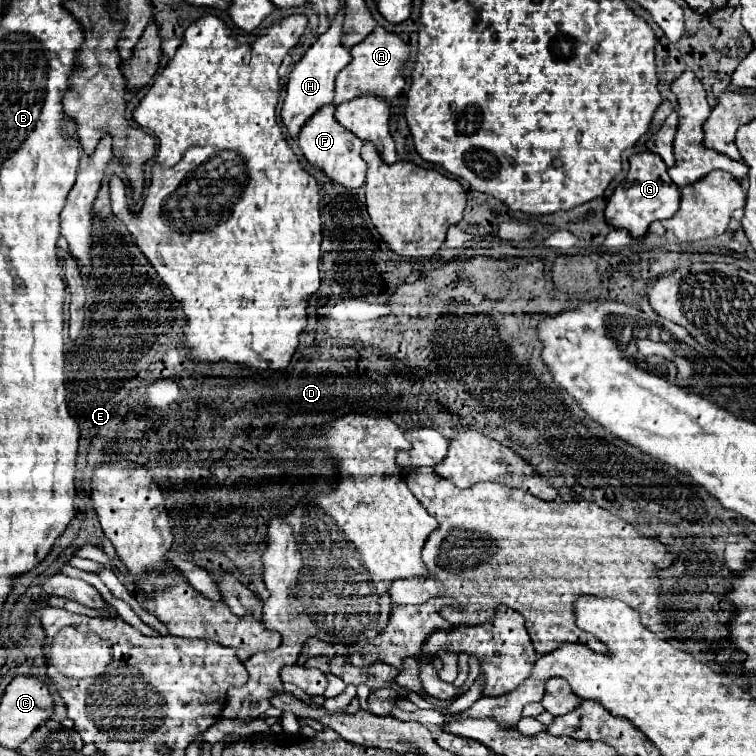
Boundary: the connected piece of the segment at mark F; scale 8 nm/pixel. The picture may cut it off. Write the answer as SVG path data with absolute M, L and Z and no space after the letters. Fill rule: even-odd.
M327 104L325 108L319 108L315 116L311 116L303 124L297 142L299 142L303 156L311 164L321 168L333 182L339 182L347 188L359 188L365 182L365 172L367 172L367 164L359 154L363 142L347 128L341 128L341 124L335 120L335 108L337 104Z

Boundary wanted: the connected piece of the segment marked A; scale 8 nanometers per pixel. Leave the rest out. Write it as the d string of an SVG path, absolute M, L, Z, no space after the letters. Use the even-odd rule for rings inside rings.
M377 26L363 42L351 48L351 54L353 54L351 64L347 64L347 68L343 68L335 80L335 102L337 104L347 102L363 92L375 92L387 100L391 100L393 96L401 92L405 84L403 66L409 58L409 44L403 42L395 32L387 32L383 26Z

